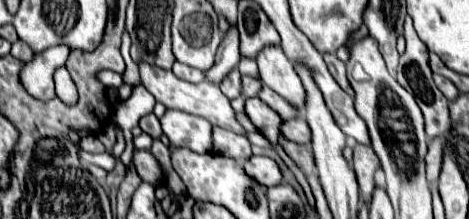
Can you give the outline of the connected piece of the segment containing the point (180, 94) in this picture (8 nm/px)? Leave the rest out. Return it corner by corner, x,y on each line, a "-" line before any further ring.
139,63
139,69
141,69
141,83
145,85
145,89
167,109
179,109
179,111
185,111
191,115
199,115
199,117
205,117
211,125
217,125
217,127
223,127
223,129
229,129
229,131
235,131
241,135
245,133
243,127
235,121
235,113
229,105
229,99
219,91
219,87
215,83
203,81
199,85
193,85
193,83
177,79
171,71
159,71
157,67
151,67
145,63

